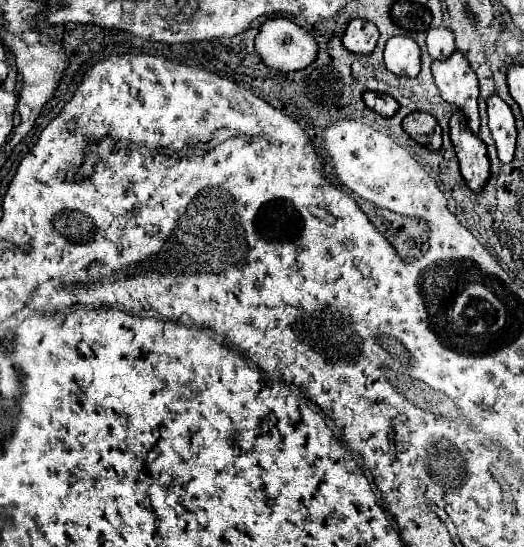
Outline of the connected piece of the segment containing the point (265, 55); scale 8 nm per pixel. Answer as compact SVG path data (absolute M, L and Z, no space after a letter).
M285 17L267 19L257 37L255 51L261 61L279 71L305 69L317 57L317 43L311 33Z

